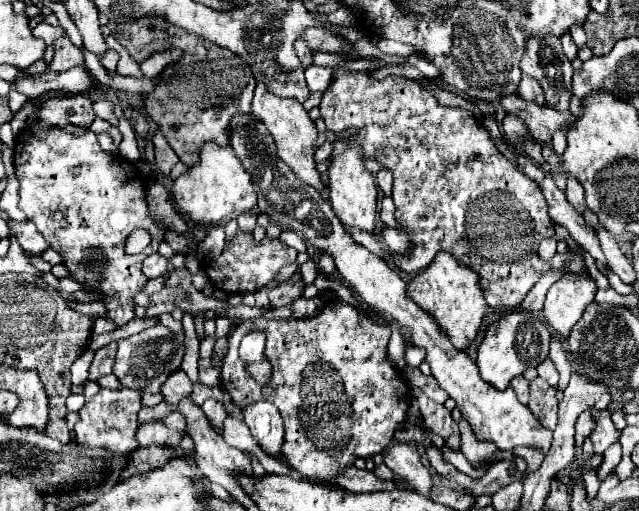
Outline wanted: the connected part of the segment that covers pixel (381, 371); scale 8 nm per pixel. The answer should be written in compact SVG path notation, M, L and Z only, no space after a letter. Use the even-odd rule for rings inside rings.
M340 301L324 305L322 313L310 319L268 321L264 317L258 317L254 321L238 325L228 339L228 353L220 369L222 387L224 391L228 391L232 403L242 410L257 401L272 401L284 419L286 433L282 455L290 465L292 473L330 485L330 479L338 475L338 467L350 467L358 457L370 457L380 453L392 441L396 427L406 419L406 413L410 409L410 391L402 375L388 361L388 341L390 329L372 323L354 307ZM252 331L262 331L266 335L266 357L274 367L274 373L266 387L258 387L238 359L240 339Z

